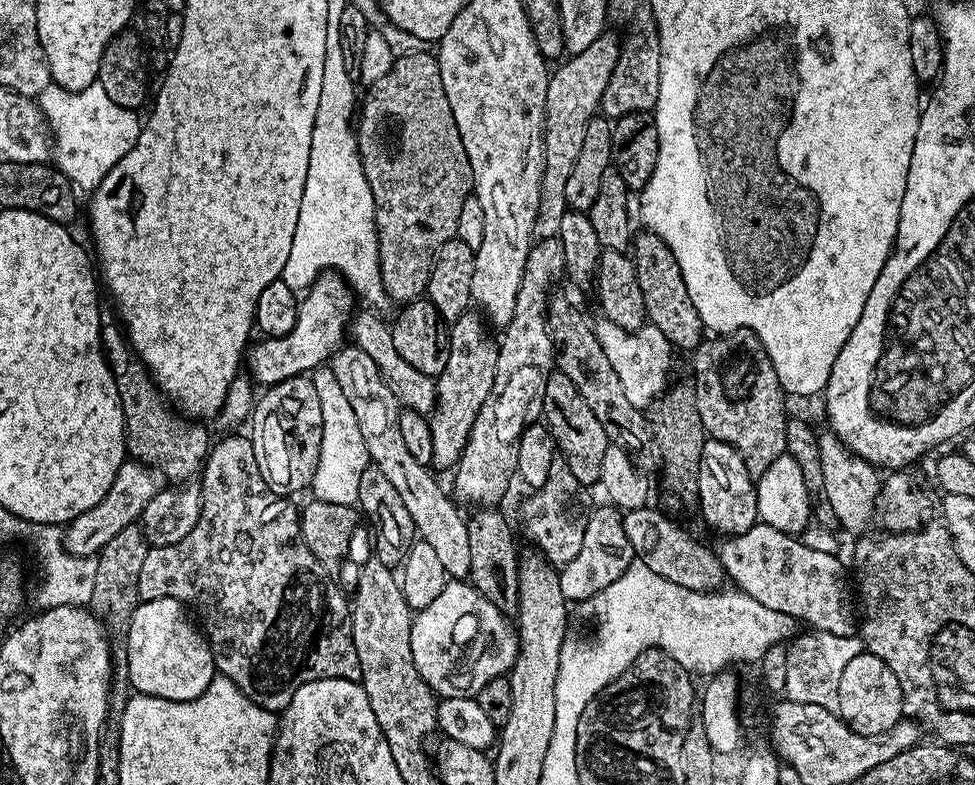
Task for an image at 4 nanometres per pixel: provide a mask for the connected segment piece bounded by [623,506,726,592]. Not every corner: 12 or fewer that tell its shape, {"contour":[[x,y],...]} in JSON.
{"contour":[[659,507],[623,513],[635,559],[686,590],[714,592],[719,555]]}

